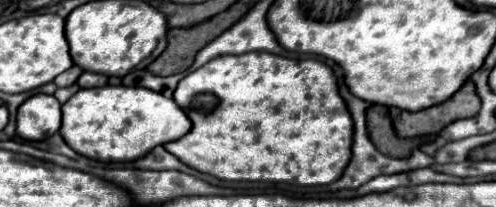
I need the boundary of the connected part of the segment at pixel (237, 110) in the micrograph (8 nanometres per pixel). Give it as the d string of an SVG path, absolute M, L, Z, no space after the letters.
M251 52L251 54L239 54L239 56L213 58L211 62L207 62L205 66L191 72L189 76L185 76L179 82L173 100L179 104L179 108L185 110L185 114L193 122L193 128L183 138L179 138L175 142L167 142L165 144L167 152L171 152L173 156L179 156L179 160L183 160L183 164L187 164L189 168L195 168L195 170L211 174L211 176L219 176L221 180L229 178L229 180L235 180L235 182L241 182L241 180L249 180L249 182L301 182L301 186L331 184L343 174L343 168L347 166L347 162L351 158L353 118L351 118L343 98L339 96L333 70L327 64L313 58L296 60L277 54L269 54L269 52Z

